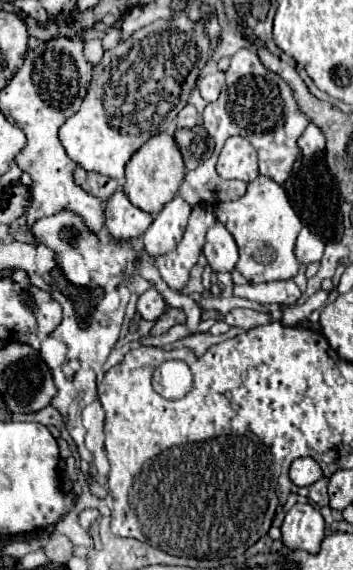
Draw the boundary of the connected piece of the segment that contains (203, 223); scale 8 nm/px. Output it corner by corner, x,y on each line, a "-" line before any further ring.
194,208
190,214
190,222
186,226
186,232
176,246
176,250
156,258
156,266
160,270
162,280
172,290
182,290
188,282
190,268
198,262
198,254
204,244
206,230
216,222
216,216
212,210
206,208

